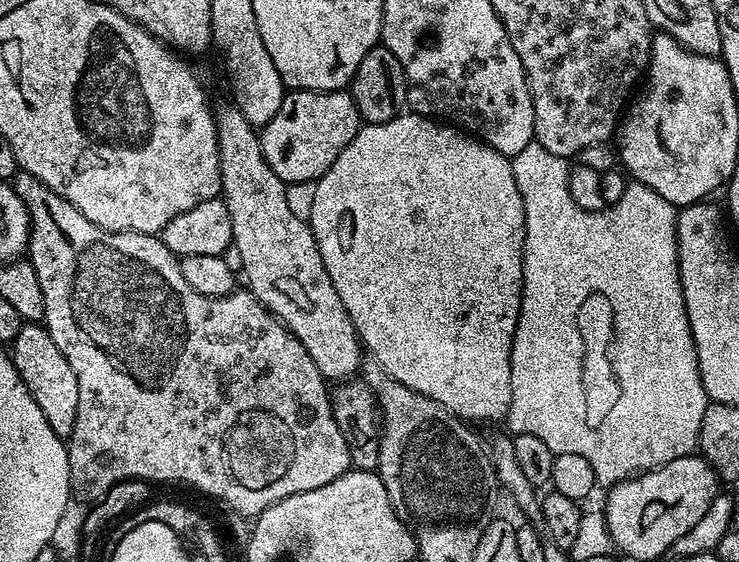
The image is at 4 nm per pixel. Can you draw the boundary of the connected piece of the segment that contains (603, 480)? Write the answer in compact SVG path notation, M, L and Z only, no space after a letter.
M533 142L526 146L526 150L518 150L518 154L511 157L511 161L514 170L514 182L518 182L518 190L524 199L524 289L520 299L518 322L512 339L512 369L510 370L512 397L508 407L509 413L506 417L506 425L508 424L510 430L508 432L512 434L534 434L534 438L542 438L542 442L546 442L546 446L550 446L550 450L556 454L582 454L582 458L586 458L586 462L590 462L590 466L594 466L596 483L600 486L621 484L624 480L630 480L634 476L639 476L642 472L651 472L654 468L660 468L666 462L674 462L674 458L693 455L698 448L702 418L710 401L706 390L702 386L702 378L698 370L698 354L694 346L694 334L690 330L690 318L686 318L686 302L682 298L682 282L678 270L678 246L676 245L676 218L678 215L676 205L666 202L666 198L654 194L654 190L650 190L645 184L632 182L629 183L627 190L622 194L622 198L618 198L618 202L606 206L601 212L588 212L582 206L578 206L574 202L574 198L570 198L570 190L568 189L570 164L565 157L550 154L550 150L546 150L542 145Z

